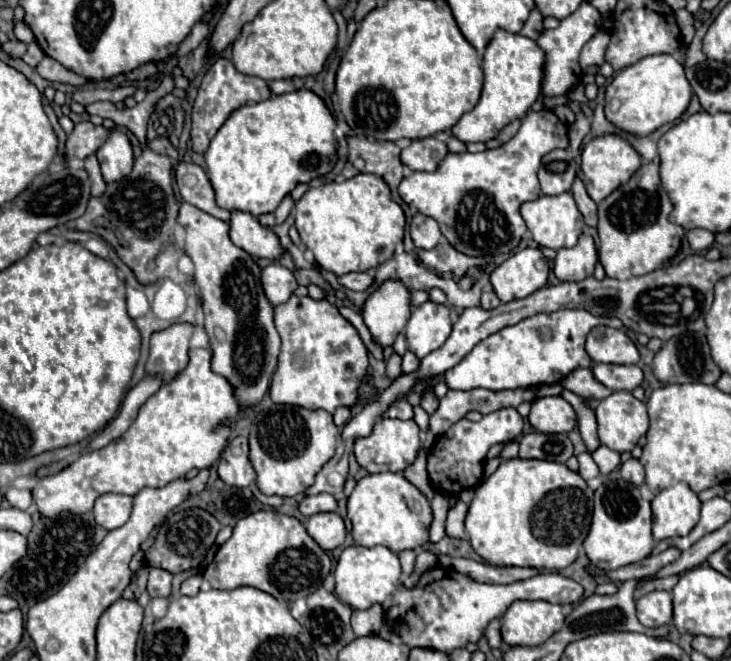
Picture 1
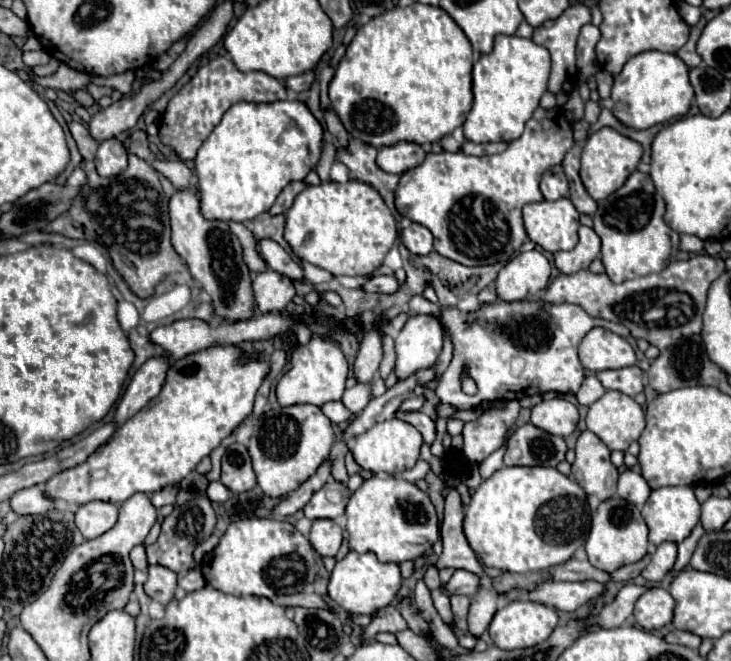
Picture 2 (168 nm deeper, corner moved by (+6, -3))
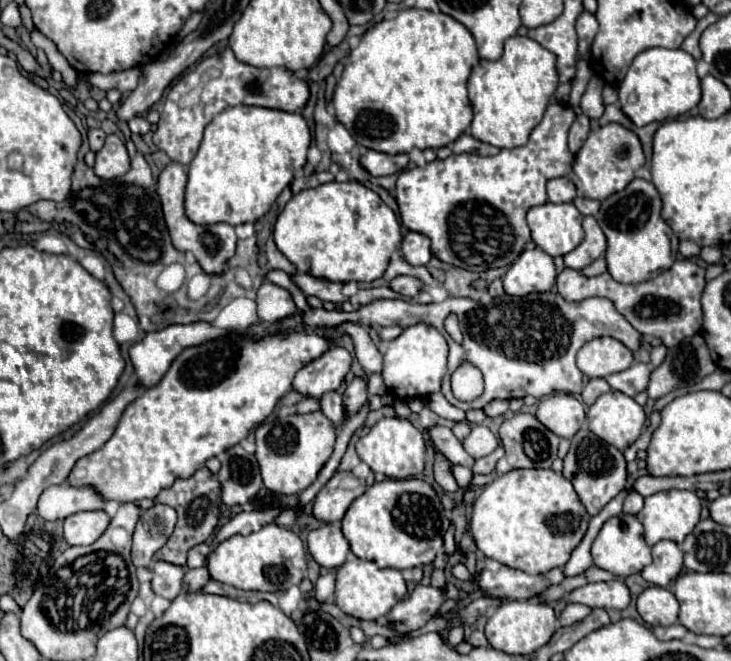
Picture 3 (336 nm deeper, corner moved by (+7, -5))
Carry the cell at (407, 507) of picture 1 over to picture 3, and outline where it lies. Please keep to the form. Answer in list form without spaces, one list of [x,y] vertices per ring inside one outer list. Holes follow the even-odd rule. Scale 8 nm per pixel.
[[[387,479],[367,487],[367,491],[351,503],[341,525],[351,551],[359,559],[373,561],[379,567],[413,569],[433,563],[437,551],[443,547],[449,515],[443,509],[439,495],[425,481]]]

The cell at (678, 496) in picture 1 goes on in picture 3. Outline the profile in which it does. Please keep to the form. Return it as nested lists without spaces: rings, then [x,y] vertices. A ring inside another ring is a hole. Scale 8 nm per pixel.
[[[673,489],[673,491],[661,491],[661,493],[645,497],[645,507],[637,515],[637,519],[645,527],[643,535],[645,535],[647,545],[653,547],[655,543],[665,541],[665,539],[681,543],[693,531],[693,527],[699,523],[699,515],[701,515],[701,501],[693,491]]]

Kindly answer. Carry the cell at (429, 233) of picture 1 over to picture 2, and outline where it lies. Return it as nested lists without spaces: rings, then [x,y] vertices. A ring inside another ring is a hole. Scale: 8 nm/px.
[[[412,223],[404,233],[402,233],[402,243],[406,245],[406,249],[414,255],[426,255],[432,251],[432,243],[434,237],[432,233],[418,223]]]

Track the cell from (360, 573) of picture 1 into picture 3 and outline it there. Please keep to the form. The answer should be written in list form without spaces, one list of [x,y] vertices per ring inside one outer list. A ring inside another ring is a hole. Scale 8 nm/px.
[[[349,557],[337,571],[335,585],[335,605],[357,619],[375,621],[385,617],[391,607],[395,607],[407,593],[405,579],[399,569],[381,569],[373,561],[363,561],[359,557]]]

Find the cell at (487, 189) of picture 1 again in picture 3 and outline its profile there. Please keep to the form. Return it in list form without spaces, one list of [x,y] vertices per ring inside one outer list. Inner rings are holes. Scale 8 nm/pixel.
[[[551,103],[523,147],[501,149],[495,157],[451,155],[425,167],[401,171],[397,203],[405,229],[427,235],[433,255],[449,265],[467,271],[511,265],[531,241],[525,215],[531,207],[547,201],[545,183],[553,177],[571,175],[567,131],[573,119],[575,113],[569,105]]]

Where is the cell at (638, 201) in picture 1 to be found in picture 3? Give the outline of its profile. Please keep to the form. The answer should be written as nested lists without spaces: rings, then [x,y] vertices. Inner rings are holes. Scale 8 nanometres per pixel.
[[[633,179],[623,191],[601,203],[597,223],[607,237],[607,271],[619,283],[641,283],[655,279],[673,265],[667,223],[661,219],[661,197],[653,183]]]

